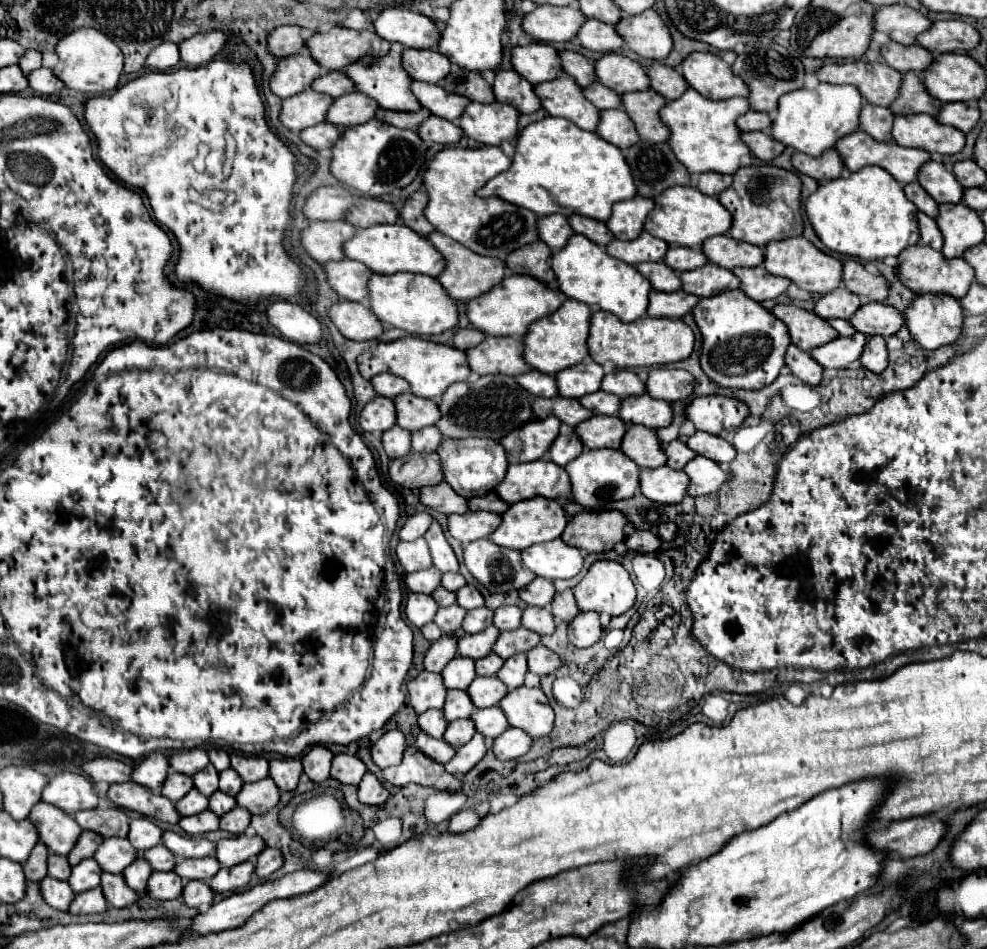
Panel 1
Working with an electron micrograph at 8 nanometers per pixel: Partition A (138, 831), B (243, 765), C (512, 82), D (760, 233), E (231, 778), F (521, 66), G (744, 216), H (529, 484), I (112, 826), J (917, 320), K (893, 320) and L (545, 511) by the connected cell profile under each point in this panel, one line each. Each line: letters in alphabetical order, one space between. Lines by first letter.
A
B
C
D G
E
F
H
I
J
K
L

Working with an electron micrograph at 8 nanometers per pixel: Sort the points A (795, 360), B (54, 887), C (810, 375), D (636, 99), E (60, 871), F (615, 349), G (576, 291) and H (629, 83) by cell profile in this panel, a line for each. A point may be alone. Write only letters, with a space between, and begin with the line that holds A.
A C
B
D
E
F
G
H

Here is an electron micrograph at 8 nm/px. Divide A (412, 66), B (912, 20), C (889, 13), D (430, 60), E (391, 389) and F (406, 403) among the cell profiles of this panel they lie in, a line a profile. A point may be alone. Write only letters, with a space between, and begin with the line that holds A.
A D
B C
E
F

